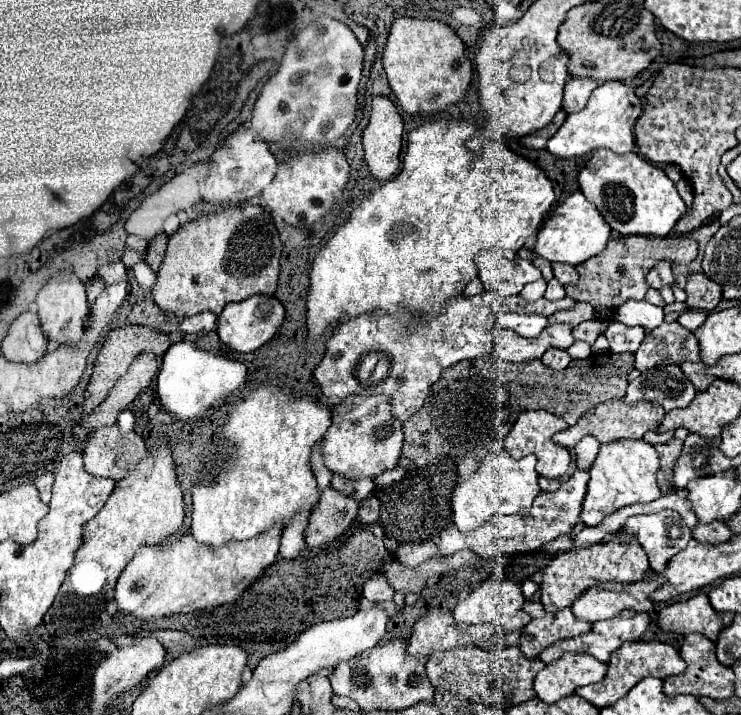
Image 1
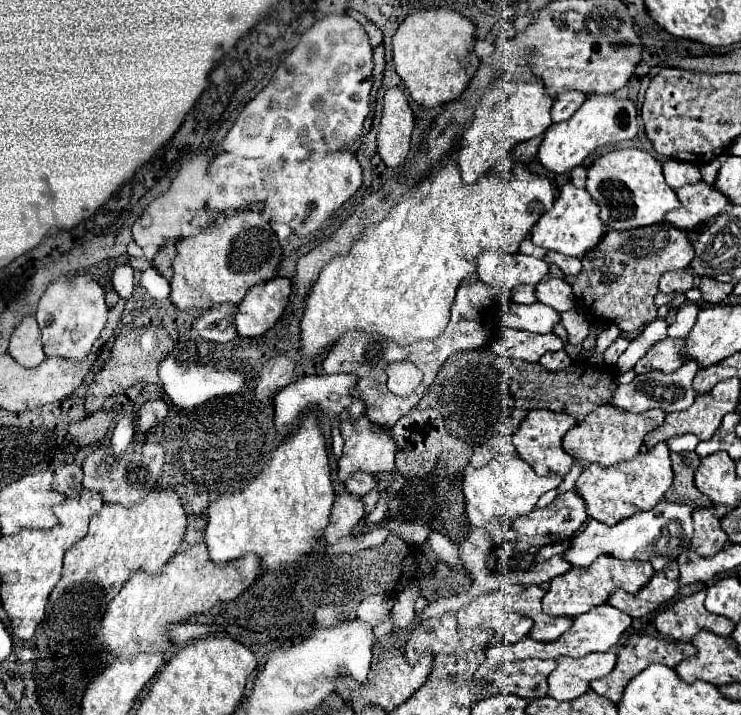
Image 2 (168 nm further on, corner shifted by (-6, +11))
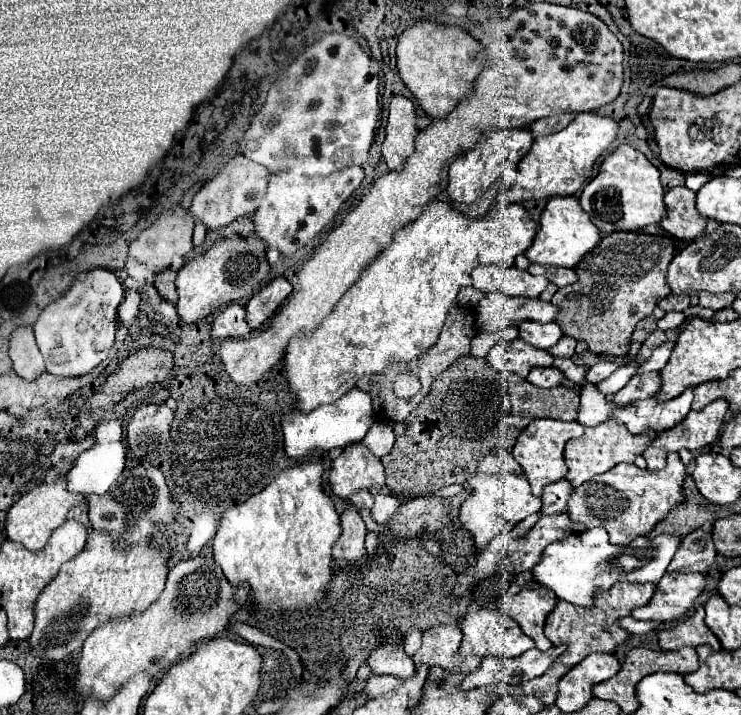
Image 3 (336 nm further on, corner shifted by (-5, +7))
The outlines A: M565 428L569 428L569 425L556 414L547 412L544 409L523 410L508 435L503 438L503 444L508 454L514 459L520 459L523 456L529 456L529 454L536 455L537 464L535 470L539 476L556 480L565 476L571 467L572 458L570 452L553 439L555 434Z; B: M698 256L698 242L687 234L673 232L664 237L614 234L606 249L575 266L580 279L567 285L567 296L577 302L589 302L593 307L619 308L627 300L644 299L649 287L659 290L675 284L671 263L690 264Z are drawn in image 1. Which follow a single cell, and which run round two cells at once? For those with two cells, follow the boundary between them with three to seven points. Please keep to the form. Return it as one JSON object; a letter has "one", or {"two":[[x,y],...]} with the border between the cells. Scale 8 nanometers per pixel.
{"A":"one","B":{"two":[[670,263],[666,260],[659,260],[646,273],[645,279],[649,286]]}}

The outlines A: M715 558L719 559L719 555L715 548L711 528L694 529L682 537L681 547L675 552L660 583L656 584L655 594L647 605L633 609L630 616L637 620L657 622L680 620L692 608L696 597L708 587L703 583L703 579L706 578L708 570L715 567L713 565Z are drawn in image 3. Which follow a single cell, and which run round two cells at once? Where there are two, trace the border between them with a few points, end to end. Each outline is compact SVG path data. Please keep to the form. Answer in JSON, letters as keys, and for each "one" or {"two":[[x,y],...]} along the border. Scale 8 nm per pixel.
{"A":{"two":[[667,572],[700,572],[705,575]]}}

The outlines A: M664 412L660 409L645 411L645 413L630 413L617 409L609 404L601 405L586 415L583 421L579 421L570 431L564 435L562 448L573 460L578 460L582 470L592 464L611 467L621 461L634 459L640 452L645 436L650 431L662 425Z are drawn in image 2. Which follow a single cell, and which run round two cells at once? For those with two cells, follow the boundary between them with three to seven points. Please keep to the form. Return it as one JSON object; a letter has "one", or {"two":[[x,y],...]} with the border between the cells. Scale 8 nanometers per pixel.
{"A":"one"}

